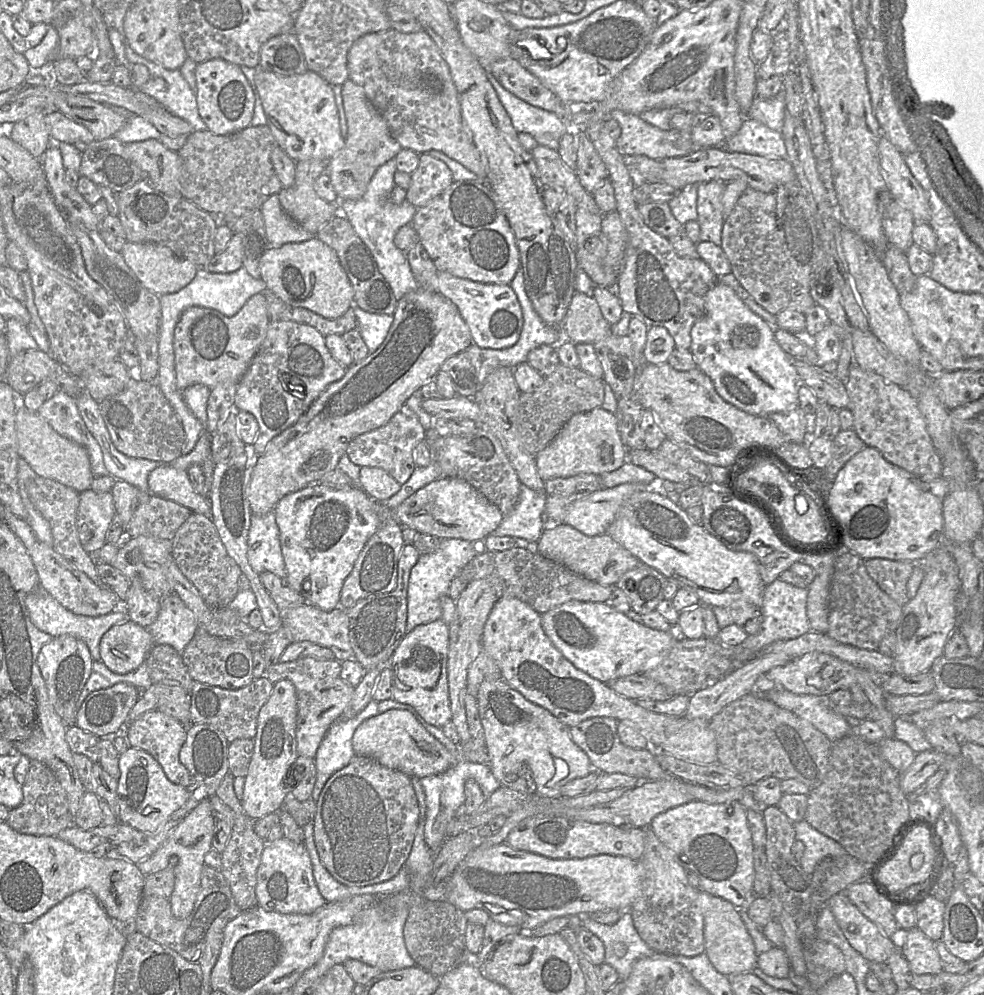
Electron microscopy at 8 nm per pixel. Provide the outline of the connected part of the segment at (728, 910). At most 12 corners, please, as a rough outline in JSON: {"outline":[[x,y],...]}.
{"outline":[[701,890],[705,954],[728,978],[757,954],[739,910]]}

